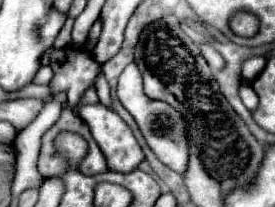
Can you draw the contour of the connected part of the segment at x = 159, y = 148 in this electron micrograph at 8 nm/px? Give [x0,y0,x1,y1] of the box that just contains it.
[116,62,190,174]

